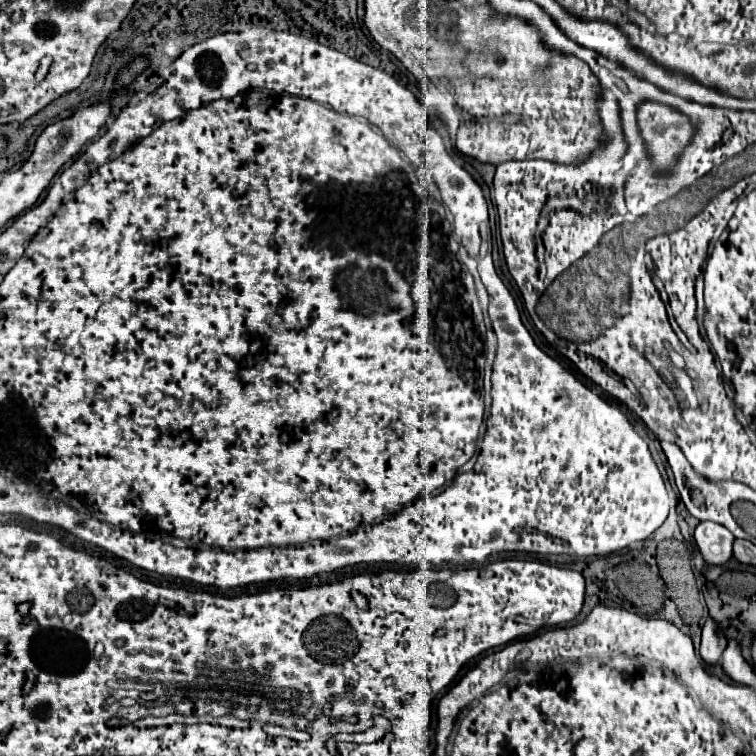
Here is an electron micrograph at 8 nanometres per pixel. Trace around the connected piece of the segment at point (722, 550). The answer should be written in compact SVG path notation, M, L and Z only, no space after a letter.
M700 523L694 533L696 545L708 565L724 565L732 557L734 535L716 523Z

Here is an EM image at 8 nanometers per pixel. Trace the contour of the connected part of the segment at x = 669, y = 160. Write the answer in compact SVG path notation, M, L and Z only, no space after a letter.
M658 103L640 105L638 127L648 143L650 157L658 167L666 169L678 159L692 135L690 121L682 113Z

